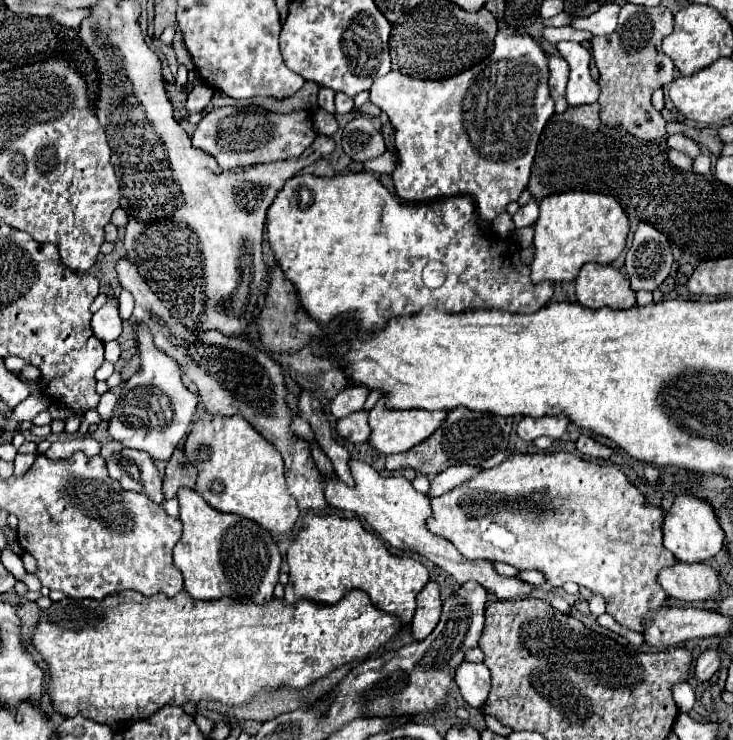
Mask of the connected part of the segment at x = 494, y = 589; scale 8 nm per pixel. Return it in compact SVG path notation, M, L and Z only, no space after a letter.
M356 459L348 461L348 469L354 479L354 485L344 483L336 473L320 475L320 483L324 487L324 497L326 497L328 505L338 507L338 509L348 509L348 511L362 515L372 525L372 529L376 529L380 533L380 537L386 539L392 547L402 549L402 551L412 551L412 553L418 553L418 555L430 559L434 565L448 571L460 585L468 583L468 581L478 581L482 587L488 589L488 593L496 595L498 599L516 599L518 595L526 595L532 591L532 585L522 583L516 577L498 575L494 571L492 563L488 563L484 559L474 559L474 561L464 559L460 555L460 551L448 539L430 533L426 527L426 519L432 515L430 499L426 495L418 493L408 479L382 477L372 465L356 461Z

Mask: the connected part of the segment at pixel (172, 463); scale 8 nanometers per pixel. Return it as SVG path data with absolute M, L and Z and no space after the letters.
M178 447L166 467L164 495L166 495L166 499L172 499L172 497L176 497L176 491L180 487L194 487L194 483L196 483L196 469L186 459L184 449Z

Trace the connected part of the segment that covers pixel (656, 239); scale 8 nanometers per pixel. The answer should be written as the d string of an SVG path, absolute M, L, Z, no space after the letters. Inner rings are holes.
M638 223L626 255L626 271L634 291L654 291L670 275L672 251L666 235L648 223Z

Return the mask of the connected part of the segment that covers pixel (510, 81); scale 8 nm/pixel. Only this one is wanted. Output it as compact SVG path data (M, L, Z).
M498 33L490 57L452 79L438 79L432 83L390 71L376 79L370 89L370 101L390 117L396 131L398 165L392 173L396 195L406 203L428 203L454 195L470 195L474 197L478 219L484 223L492 223L502 215L508 203L518 201L526 189L538 137L554 113L548 91L546 53L534 37L520 33Z

